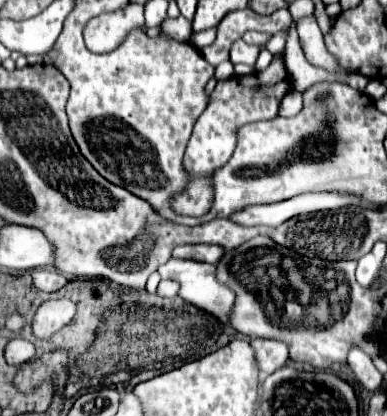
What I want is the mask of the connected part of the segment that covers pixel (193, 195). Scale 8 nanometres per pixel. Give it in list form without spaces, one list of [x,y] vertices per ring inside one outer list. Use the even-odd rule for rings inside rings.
[[[285,53],[273,55],[273,61],[267,69],[255,71],[251,75],[243,77],[229,77],[217,83],[217,87],[210,95],[210,101],[198,118],[194,127],[193,135],[189,139],[187,151],[185,151],[185,169],[191,171],[193,181],[185,189],[181,197],[175,199],[175,209],[183,215],[203,215],[211,205],[211,183],[209,175],[221,167],[221,161],[227,161],[237,145],[236,131],[251,121],[263,121],[277,117],[279,105],[283,97],[289,93],[289,75],[285,65]],[[229,91],[229,93],[227,93]],[[223,93],[223,95],[221,95]]]

